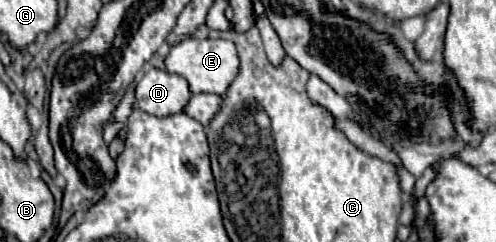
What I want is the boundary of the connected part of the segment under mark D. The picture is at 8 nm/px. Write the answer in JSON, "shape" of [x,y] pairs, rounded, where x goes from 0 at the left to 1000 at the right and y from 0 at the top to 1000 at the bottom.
{"shape":[[[296,289],[276,339],[276,430],[296,471],[321,488],[349,479],[373,455],[381,430],[381,347],[369,314],[341,306],[333,289]]]}

